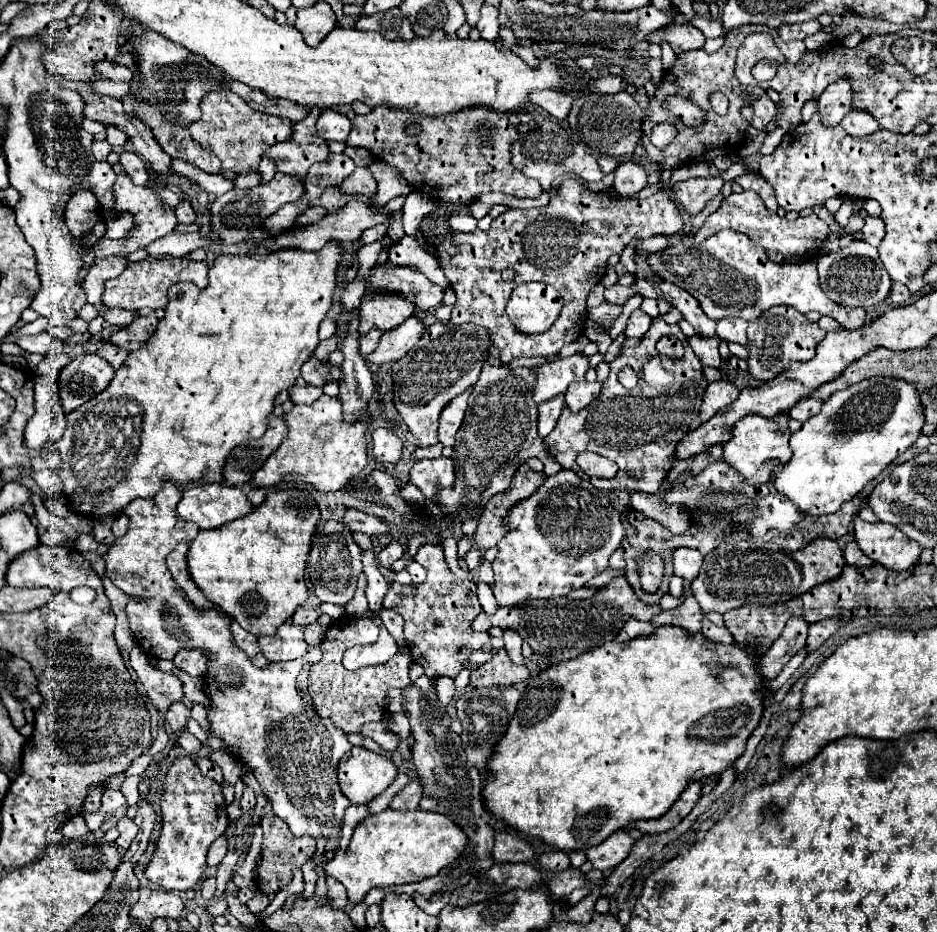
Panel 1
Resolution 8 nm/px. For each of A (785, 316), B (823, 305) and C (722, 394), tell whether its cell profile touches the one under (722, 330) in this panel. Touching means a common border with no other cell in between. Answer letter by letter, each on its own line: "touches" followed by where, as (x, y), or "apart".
A: touches (746, 334)
B: touches (733, 317)
C: apart

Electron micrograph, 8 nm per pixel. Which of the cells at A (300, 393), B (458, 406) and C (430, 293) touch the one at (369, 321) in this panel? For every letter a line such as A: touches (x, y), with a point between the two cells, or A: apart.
A: apart
B: apart
C: touches (401, 296)

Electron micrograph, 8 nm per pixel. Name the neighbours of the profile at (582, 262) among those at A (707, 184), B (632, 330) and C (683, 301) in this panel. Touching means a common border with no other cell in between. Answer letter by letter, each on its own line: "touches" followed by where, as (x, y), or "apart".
A: touches (676, 202)
B: apart
C: apart

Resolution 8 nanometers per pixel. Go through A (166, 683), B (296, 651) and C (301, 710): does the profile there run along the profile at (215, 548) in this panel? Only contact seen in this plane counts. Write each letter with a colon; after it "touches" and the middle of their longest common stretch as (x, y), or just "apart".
A: apart
B: touches (275, 631)
C: touches (222, 612)

